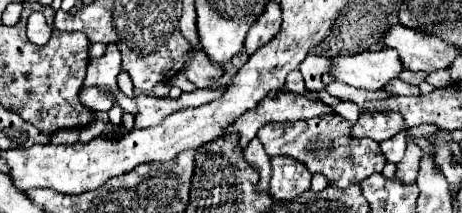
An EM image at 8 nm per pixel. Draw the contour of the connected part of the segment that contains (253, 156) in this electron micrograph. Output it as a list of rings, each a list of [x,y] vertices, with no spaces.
[[[258,138],[250,140],[248,148],[244,150],[244,158],[260,174],[260,180],[256,182],[254,188],[258,192],[268,192],[268,188],[270,188],[270,174],[272,174],[271,158],[262,150],[262,144],[260,144]]]

